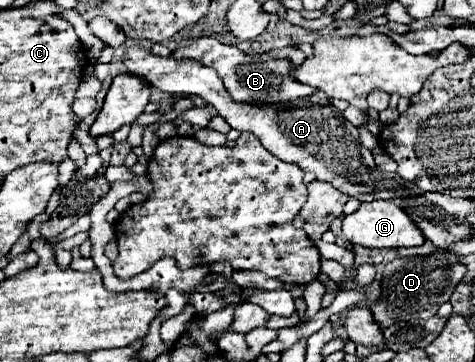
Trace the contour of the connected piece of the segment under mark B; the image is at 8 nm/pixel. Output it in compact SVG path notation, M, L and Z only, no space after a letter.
M202 36L202 38L196 38L196 42L192 42L190 46L172 50L170 56L172 58L190 58L204 66L212 66L236 102L246 102L246 104L254 104L254 106L274 106L274 104L288 104L292 100L314 94L312 86L306 86L292 78L292 72L290 72L292 62L288 58L276 58L270 52L244 54L236 46L228 46L216 38Z

